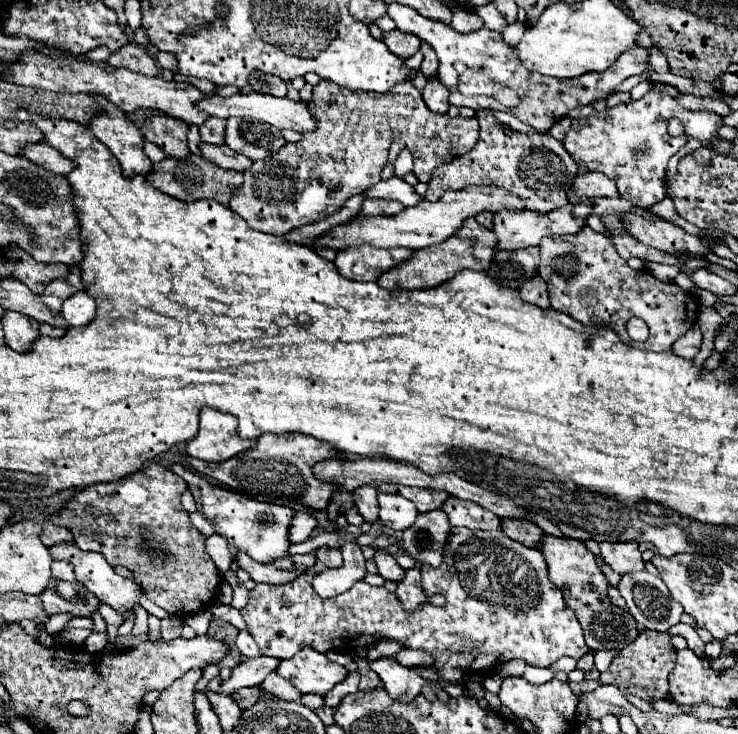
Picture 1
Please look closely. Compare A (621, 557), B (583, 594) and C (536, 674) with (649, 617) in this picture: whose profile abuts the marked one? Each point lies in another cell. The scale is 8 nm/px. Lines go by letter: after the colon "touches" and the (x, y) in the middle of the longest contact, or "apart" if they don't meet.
A: touches (632, 571)
B: touches (634, 619)
C: apart

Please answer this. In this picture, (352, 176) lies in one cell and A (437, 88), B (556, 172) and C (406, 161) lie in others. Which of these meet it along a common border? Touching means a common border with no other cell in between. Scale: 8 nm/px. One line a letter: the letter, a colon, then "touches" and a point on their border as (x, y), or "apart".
A: touches (430, 108)
B: touches (459, 154)
C: touches (412, 158)

